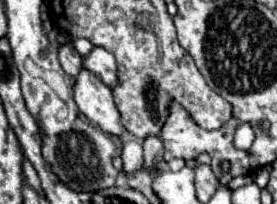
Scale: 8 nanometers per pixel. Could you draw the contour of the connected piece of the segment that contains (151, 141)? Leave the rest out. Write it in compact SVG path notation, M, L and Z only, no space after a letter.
M148 135L144 139L144 165L152 167L162 159L162 151L164 151L164 143L158 135Z

